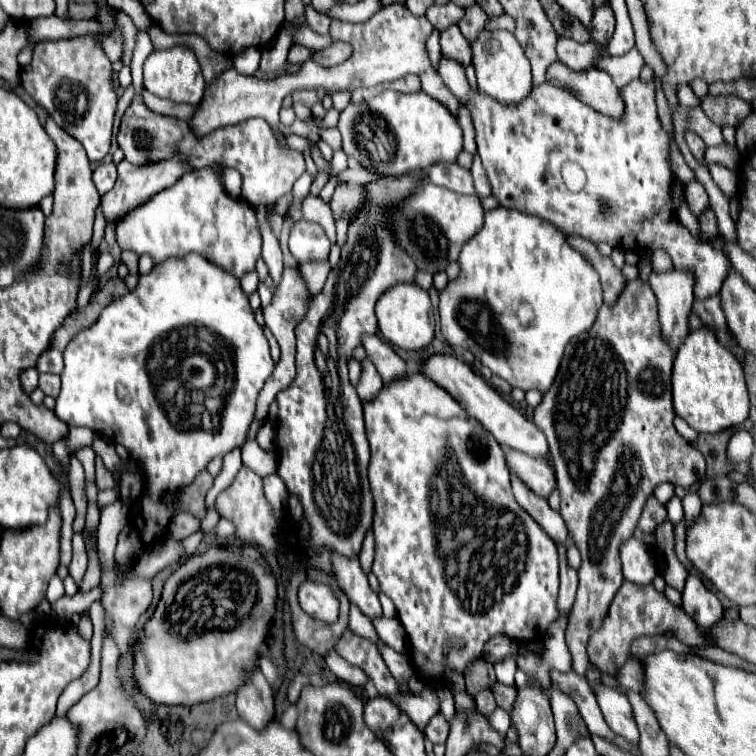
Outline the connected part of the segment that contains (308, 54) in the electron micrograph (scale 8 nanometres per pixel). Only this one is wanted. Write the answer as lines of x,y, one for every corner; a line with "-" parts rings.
294,45
290,49
290,55
288,55
288,63
304,63
304,61
310,61
312,59
312,51
306,49
306,47
298,47

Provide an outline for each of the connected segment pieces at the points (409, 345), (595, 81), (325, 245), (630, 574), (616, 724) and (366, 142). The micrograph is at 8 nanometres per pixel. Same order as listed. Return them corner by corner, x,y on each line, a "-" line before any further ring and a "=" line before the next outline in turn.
400,283
388,289
376,303
376,319
382,337
404,351
420,351
434,339
432,303
428,293
416,283
=
556,61
548,69
548,83
570,91
584,105
592,107
594,111
606,117
620,119
624,113
624,101
620,89
614,85
612,77
602,69
592,67
582,73
576,73
568,69
564,63
=
300,221
294,225
290,235
290,253
296,257
298,263
326,261
330,253
330,241
320,225
=
628,539
628,543
624,543
624,547
620,549
620,557
622,557
622,575
630,583
650,585
658,575
654,549
638,539
=
600,687
600,695
596,699
598,699
600,711
602,711
608,727
616,735
638,745
640,735
638,735
638,727
636,727
632,705
630,705
628,697
624,697
618,691
612,691
612,687
=
384,91
366,103
350,103
338,121
338,131
342,133
342,149
348,157
354,157
364,169
370,167
380,175
406,175
416,169
428,169
432,163
456,163
462,151
462,129
456,119
436,103
436,99
420,93
404,95
396,91

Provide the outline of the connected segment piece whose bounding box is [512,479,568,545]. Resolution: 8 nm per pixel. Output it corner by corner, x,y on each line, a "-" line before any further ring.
512,479
512,491
514,491
518,505
524,507
532,515
532,519
548,533
548,537
554,543
566,545
568,531
564,527
564,519
560,519
560,513
552,511
548,507
546,499
536,499
536,495
532,495
532,491
528,491
528,487
524,487
524,483
516,483
516,479

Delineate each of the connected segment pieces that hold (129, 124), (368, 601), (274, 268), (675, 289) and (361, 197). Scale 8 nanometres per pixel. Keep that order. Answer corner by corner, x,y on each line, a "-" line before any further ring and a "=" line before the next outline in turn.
138,31
134,55
132,55
132,63
130,63
132,85
136,89
136,95
134,95
132,105
126,109
122,123
120,123
120,131
118,131
118,145
124,149
126,159
134,165
146,165
146,163
156,163
156,161
168,159
172,155
180,155
180,157
188,159
190,165
196,169
208,167
214,163
234,167
242,175
242,197
248,203
252,203
254,207
256,205
274,205
278,197
286,195
292,189
294,181
306,171
304,157
300,151
284,151
276,143
272,129
264,119
260,119
260,117
248,119
248,121
242,121
236,125
216,129
214,133
210,133
202,139
196,139
184,121
152,113
142,103
142,91
144,91
142,65
152,51
154,51
154,47
152,47
150,35
146,31
=
332,555
336,567
336,579
348,599
360,607
360,611
368,617
380,617
382,607
378,595
370,589
368,577
364,575
358,559
344,559
342,555
=
256,207
256,219
258,219
258,231
262,237
262,259
266,261
270,275
274,279
274,287
280,283
282,277
282,251
278,245
278,237
272,233
270,221
268,221
268,209
266,207
=
652,271
648,277
652,291
658,297
662,333
674,349
688,335
688,315
694,301
694,275
692,271
=
338,183
332,199
330,199
330,209
334,219
346,219
348,223
358,215
360,207
366,201
366,195
362,191
362,185
348,185
348,183

